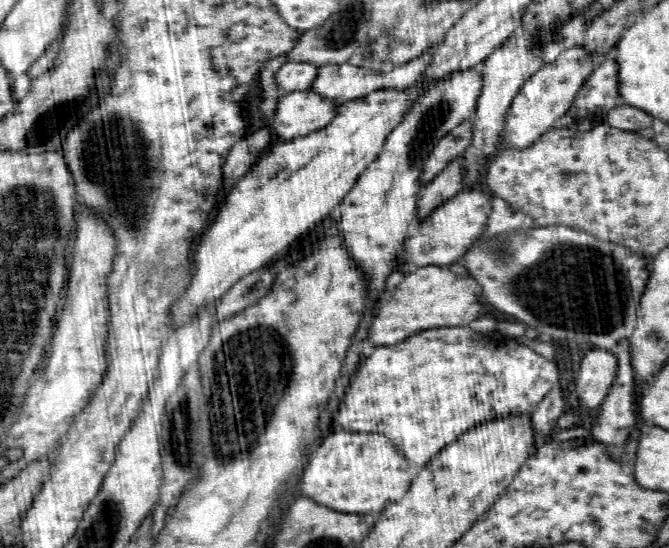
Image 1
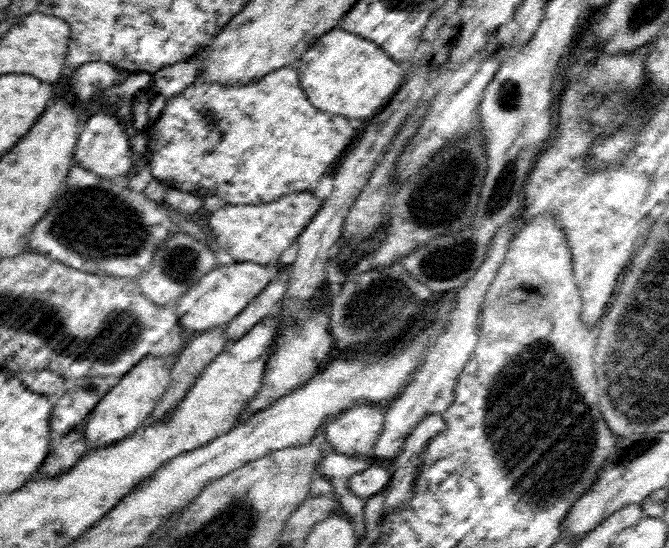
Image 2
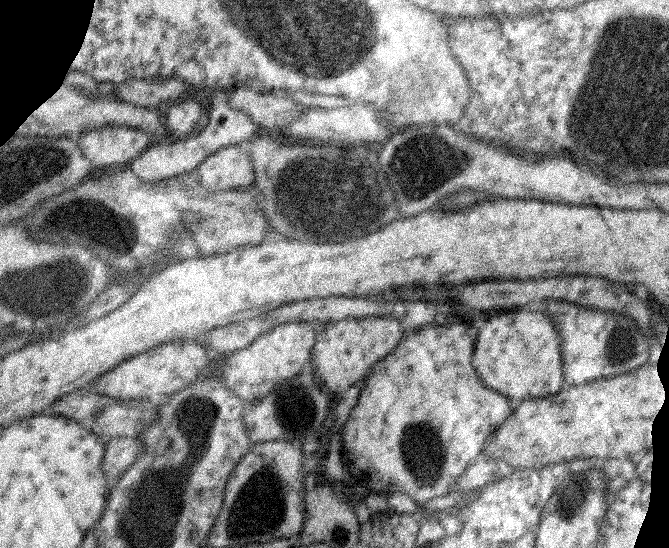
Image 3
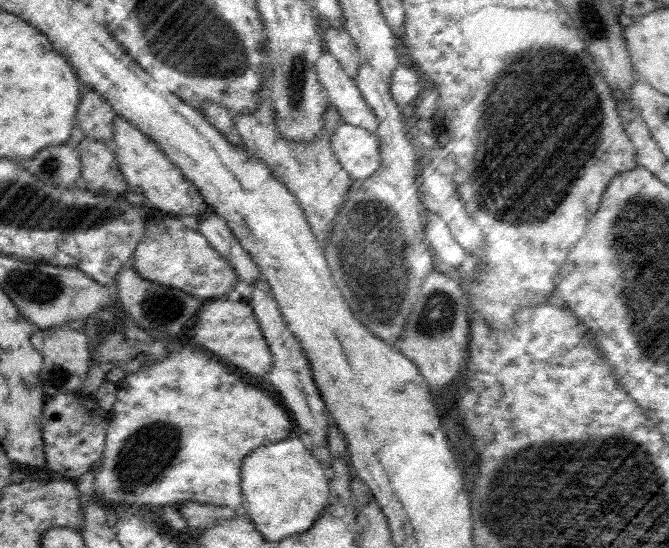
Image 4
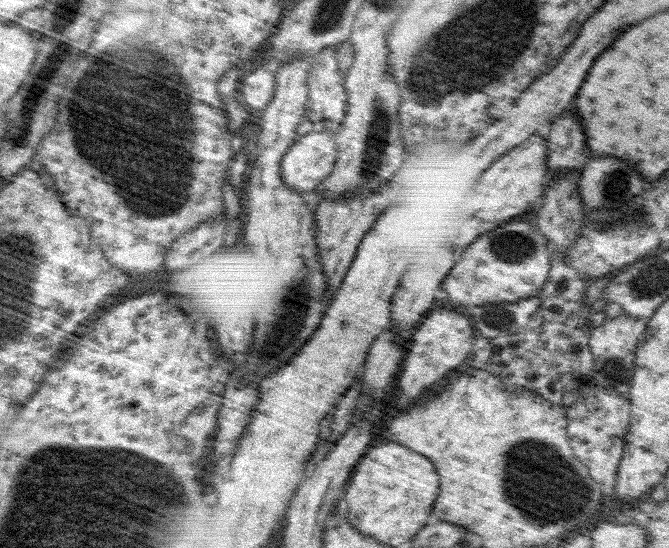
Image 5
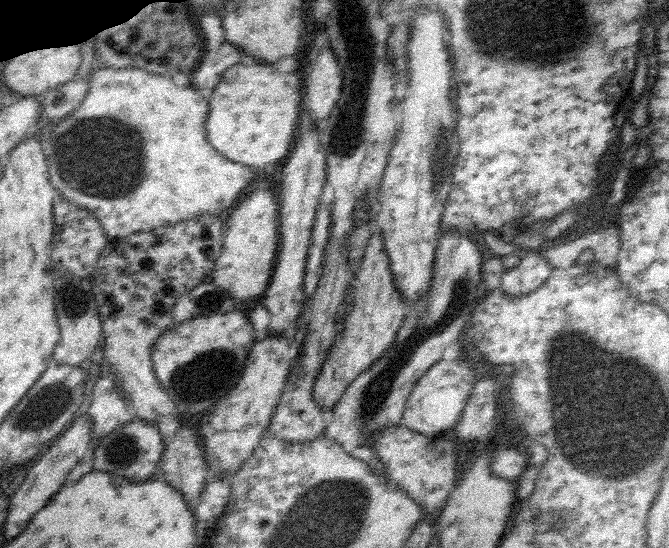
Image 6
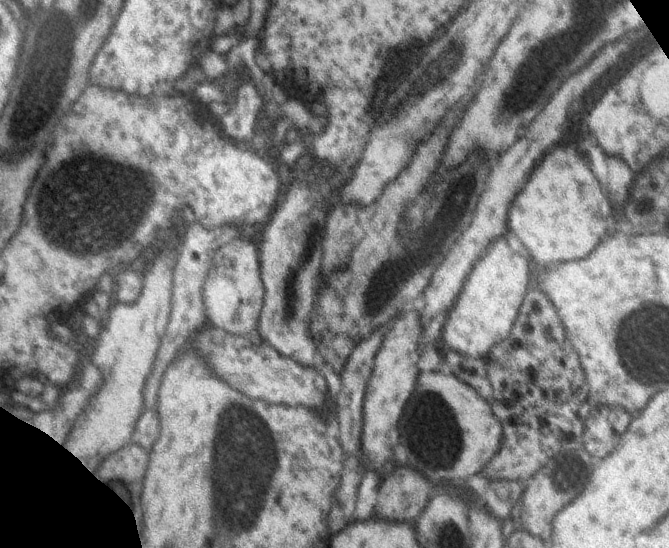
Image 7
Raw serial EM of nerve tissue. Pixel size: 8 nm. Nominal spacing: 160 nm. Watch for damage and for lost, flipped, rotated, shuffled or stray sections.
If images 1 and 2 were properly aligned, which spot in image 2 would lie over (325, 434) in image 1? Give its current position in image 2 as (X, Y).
(381, 123)

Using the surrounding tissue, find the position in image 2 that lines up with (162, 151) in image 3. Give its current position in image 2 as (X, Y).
(340, 480)

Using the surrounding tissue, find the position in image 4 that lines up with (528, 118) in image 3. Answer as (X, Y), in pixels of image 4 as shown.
(516, 404)

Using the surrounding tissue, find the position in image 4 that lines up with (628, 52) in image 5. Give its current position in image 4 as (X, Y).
(40, 52)

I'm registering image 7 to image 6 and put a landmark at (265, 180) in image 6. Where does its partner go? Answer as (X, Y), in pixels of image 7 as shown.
(503, 248)

